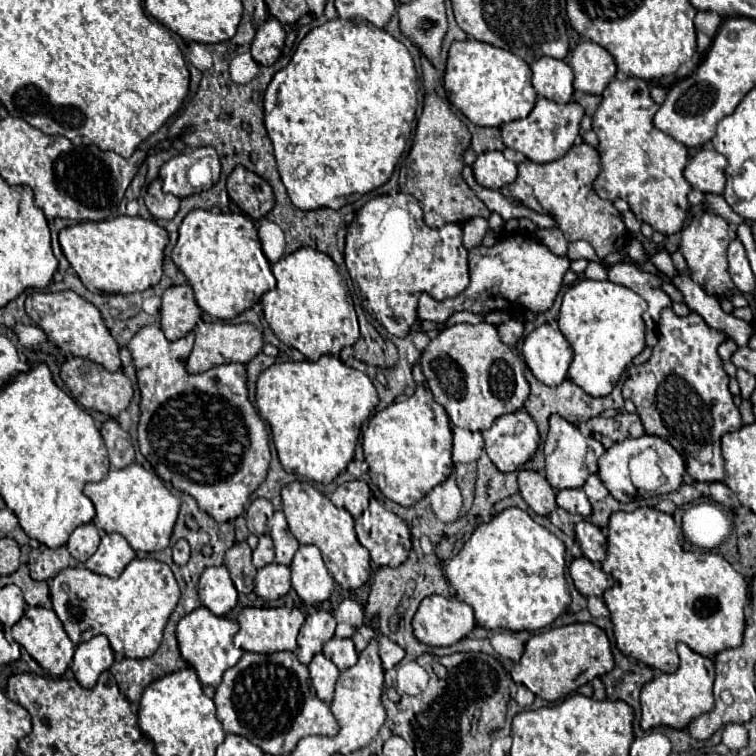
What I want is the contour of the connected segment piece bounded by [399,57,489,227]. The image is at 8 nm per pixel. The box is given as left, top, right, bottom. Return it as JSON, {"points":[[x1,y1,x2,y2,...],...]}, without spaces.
{"points":[[421,57,421,69,423,69,425,101,423,101,423,113,417,121,417,131,411,151,407,155,407,161,403,161,401,165,399,173,401,191,413,195,419,201,425,223,429,227,443,227,445,223,465,223,467,219,473,219,477,215,489,217,489,209,485,207,485,203,467,187,467,183,461,177,463,153,471,143,471,135,465,123,451,111,449,103,445,103,437,95,435,89,439,85,439,75,427,57]]}

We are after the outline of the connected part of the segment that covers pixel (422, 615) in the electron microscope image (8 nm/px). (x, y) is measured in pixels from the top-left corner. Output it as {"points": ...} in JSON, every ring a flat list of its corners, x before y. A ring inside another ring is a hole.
{"points":[[429,595,421,601,413,617,415,637,431,647,453,645,467,637,473,627,473,609,455,597]]}

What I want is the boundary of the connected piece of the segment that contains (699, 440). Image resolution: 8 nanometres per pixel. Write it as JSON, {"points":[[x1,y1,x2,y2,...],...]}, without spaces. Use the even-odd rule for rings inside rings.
{"points":[[671,307,663,309,657,331,659,343,653,347,651,359,645,365,629,367,623,383,623,397,635,403,645,433,663,437,685,459,697,457,709,463,709,467,705,467,705,481,721,481,725,475,725,461,721,457,719,439,725,431,737,431,743,425,729,391,729,375,717,355,717,347,727,341,727,337,719,333,719,329,711,329,695,311,679,317],[705,445,711,447,711,457,707,459,703,459,703,455,699,457]]}

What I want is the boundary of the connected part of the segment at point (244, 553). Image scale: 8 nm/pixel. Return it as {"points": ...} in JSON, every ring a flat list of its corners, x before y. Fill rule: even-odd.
{"points":[[247,541,235,543,225,553,225,567,229,569,237,591,249,595,253,591,253,579,257,569,251,563,251,547,247,545]]}

